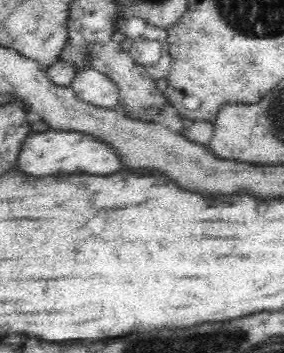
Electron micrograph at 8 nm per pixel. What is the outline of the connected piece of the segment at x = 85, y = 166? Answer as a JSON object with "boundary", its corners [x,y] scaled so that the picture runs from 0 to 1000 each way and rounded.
{"boundary":[[[173,365],[162,374],[109,377],[81,399],[60,473],[81,490],[109,490],[116,501],[165,501],[194,490],[320,490],[320,496],[391,496],[426,484],[415,428],[363,411],[363,399],[327,382],[271,377],[261,368]]]}

